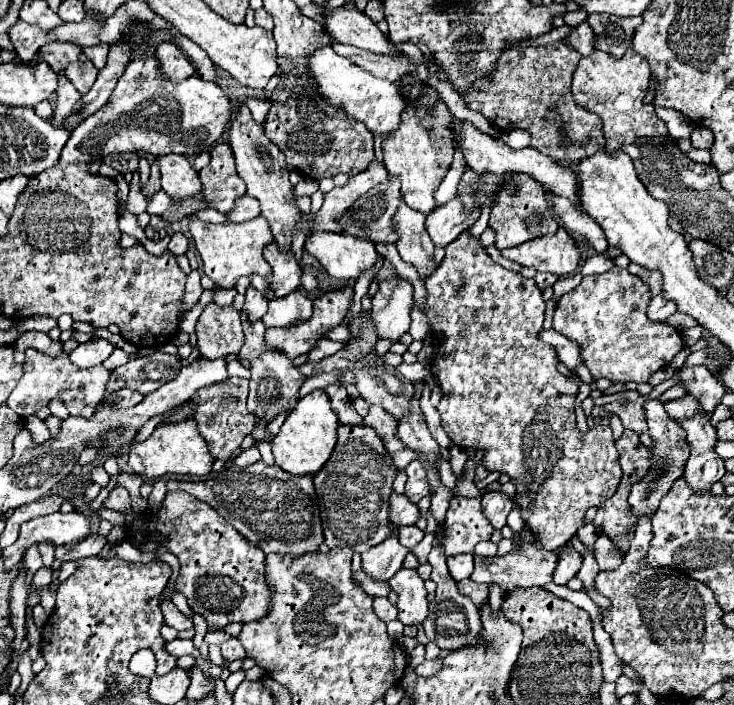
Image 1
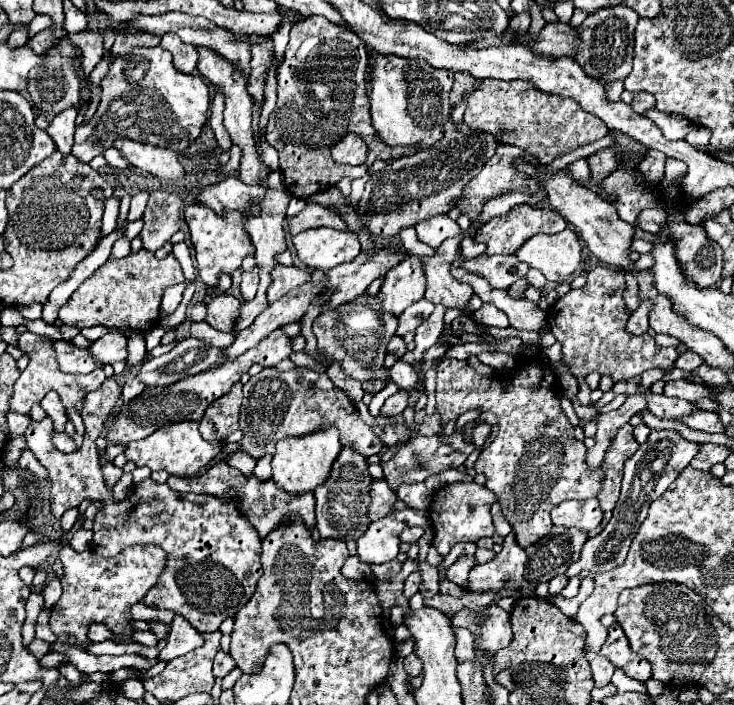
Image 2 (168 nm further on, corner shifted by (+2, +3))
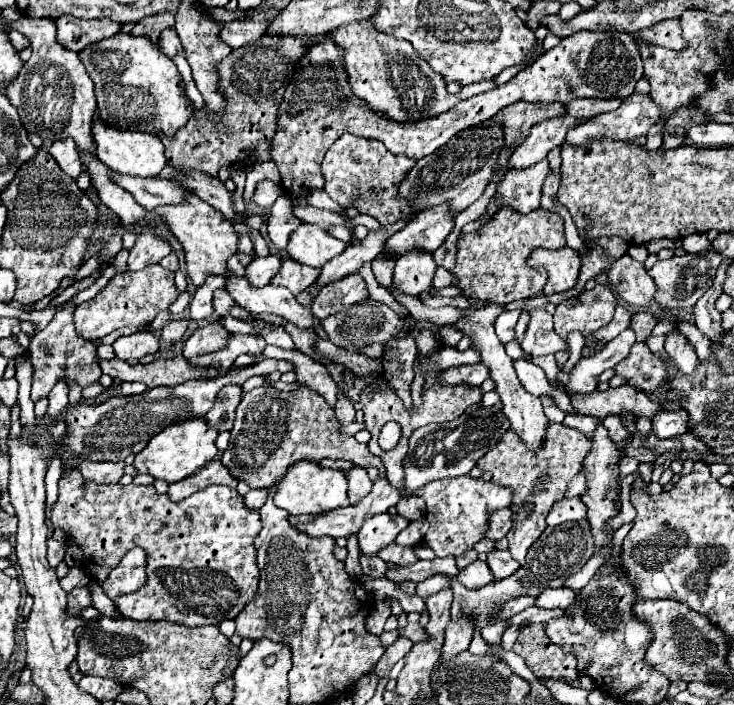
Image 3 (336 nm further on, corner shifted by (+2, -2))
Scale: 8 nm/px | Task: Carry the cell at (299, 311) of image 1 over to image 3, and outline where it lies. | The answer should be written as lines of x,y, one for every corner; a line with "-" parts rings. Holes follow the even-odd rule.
288,258
288,260
284,260
278,276
274,276
274,280
270,280
270,284
286,286
292,294
300,294
310,284
314,284
318,274
320,274
320,268
304,266
304,264
298,264
296,260

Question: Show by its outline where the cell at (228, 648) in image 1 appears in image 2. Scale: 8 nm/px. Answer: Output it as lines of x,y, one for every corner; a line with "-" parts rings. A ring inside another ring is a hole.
226,651
216,653
216,659
214,659
214,675
216,677
226,677
234,667
236,667
236,661
232,659
230,653
226,653

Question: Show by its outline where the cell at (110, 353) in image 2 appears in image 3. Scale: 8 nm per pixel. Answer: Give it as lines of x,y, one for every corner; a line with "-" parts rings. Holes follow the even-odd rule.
136,332
132,336
118,338
112,346
120,360
138,360
142,356
156,354
160,350
160,340
152,332

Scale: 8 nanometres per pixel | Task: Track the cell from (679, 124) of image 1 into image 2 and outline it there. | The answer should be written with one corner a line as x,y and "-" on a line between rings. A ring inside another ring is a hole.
638,93
636,101
632,103
632,107
638,111
638,113
646,113
646,109
654,109
656,107
656,99
650,95
650,93

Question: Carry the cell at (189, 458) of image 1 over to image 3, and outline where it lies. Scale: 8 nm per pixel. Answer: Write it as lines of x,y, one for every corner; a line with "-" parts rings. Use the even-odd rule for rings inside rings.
190,418
184,422
176,422
174,426
164,428
160,434
156,434
146,444
146,448
136,454
134,466
140,474
152,474
154,478
166,480
168,484
180,482
214,460
214,456
218,454
218,448
214,444
216,436
218,432
212,426
208,426
204,418

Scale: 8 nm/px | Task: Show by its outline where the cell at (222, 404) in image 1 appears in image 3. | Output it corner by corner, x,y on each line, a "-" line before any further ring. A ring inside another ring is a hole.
228,384
226,388
222,388
216,396
214,406
208,410
206,420
210,426
214,426
218,432
230,430
232,422
234,422
234,410
240,404
242,398
242,388
236,384

